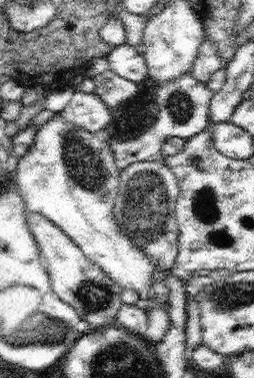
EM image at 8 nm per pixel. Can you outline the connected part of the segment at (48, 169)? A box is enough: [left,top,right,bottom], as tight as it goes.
[16,114,156,298]

